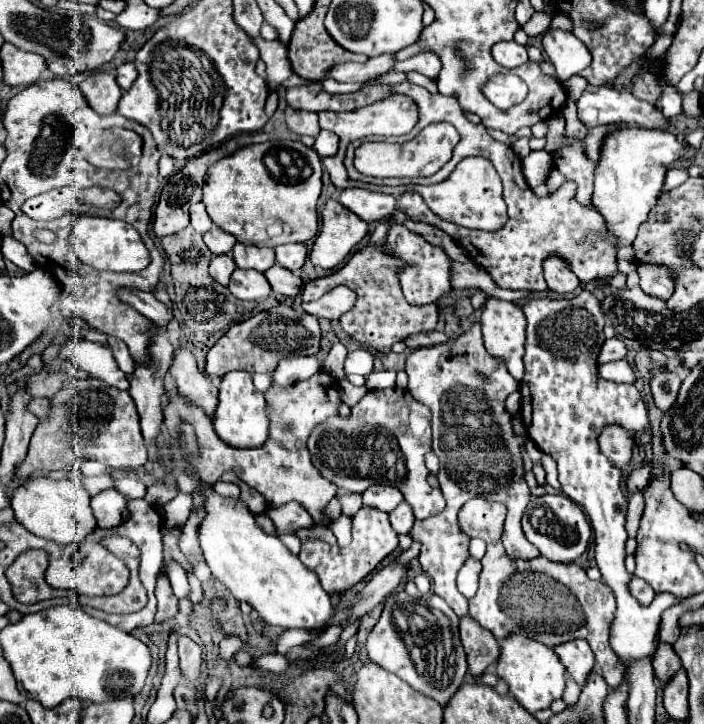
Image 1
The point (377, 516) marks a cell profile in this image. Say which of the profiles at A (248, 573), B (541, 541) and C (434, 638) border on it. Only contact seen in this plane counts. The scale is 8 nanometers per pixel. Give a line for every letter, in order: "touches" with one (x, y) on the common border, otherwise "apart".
A: touches (315, 574)
B: apart
C: apart

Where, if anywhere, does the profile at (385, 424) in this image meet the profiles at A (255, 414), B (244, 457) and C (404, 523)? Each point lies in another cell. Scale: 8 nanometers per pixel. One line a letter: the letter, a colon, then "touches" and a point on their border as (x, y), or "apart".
A: apart
B: touches (310, 454)
C: touches (411, 509)

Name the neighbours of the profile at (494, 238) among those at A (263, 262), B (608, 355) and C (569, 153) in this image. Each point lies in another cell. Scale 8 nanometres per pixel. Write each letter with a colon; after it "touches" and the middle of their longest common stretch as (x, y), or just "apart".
A: apart
B: apart
C: touches (574, 192)

